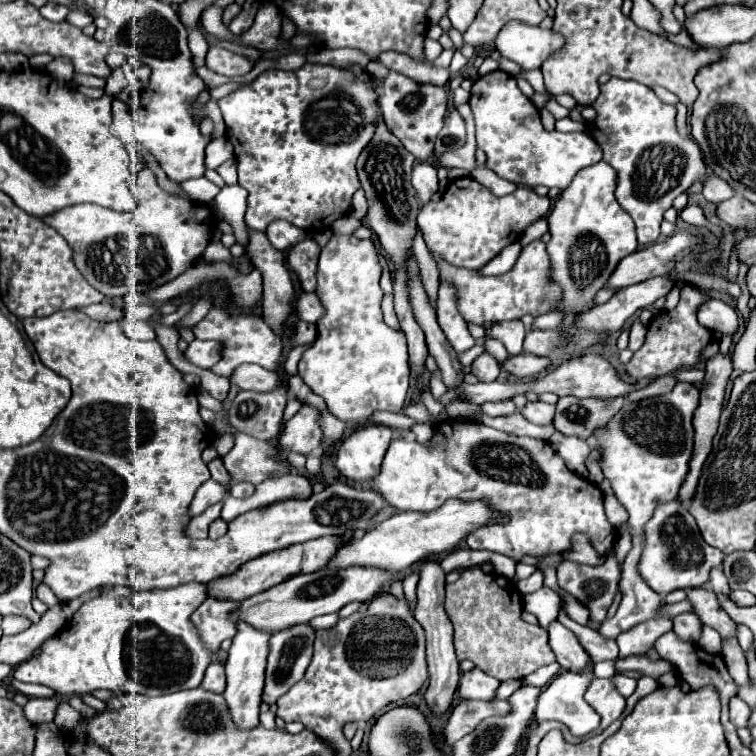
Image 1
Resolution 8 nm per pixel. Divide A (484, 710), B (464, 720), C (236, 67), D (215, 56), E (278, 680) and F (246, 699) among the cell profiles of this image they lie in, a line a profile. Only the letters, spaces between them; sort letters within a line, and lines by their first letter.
A B
C D
E
F

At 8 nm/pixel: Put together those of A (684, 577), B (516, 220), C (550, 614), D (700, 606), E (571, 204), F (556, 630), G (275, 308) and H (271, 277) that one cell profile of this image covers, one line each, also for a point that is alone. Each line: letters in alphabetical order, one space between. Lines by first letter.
A
B
C
D
E
F
G H

